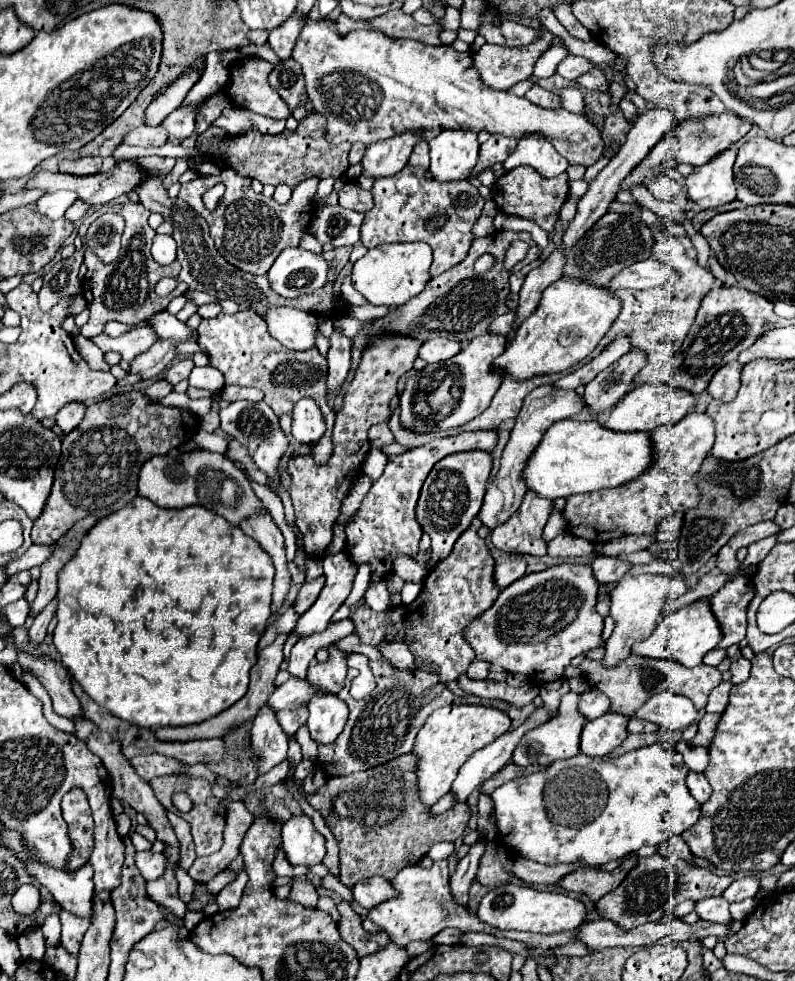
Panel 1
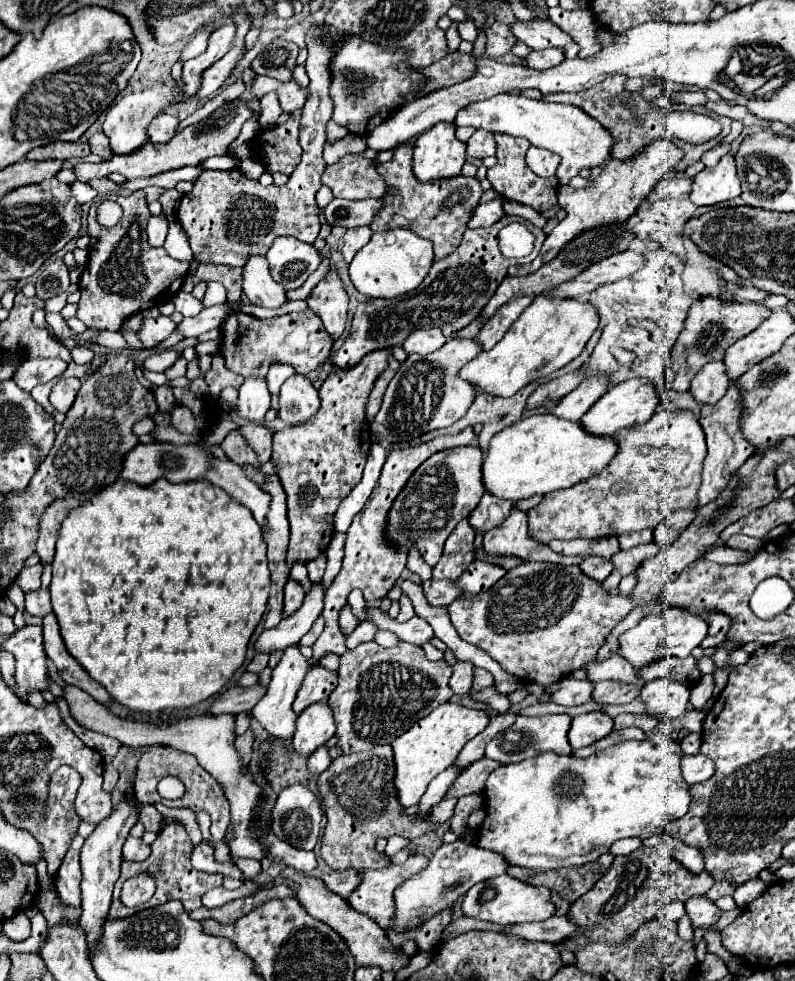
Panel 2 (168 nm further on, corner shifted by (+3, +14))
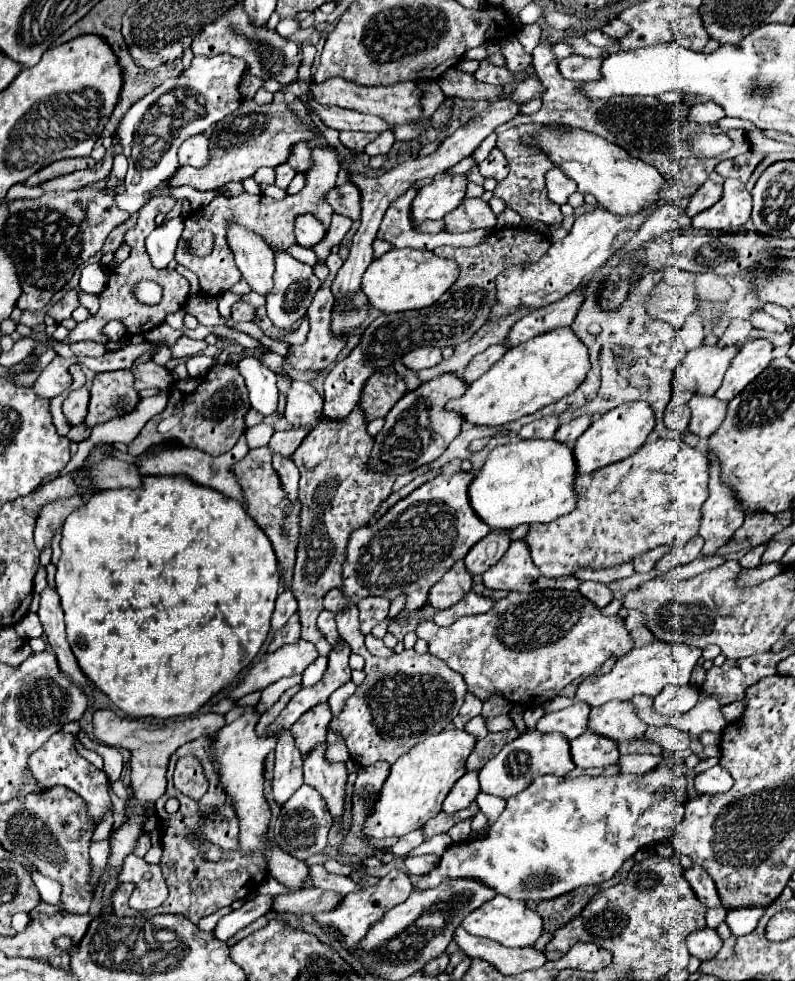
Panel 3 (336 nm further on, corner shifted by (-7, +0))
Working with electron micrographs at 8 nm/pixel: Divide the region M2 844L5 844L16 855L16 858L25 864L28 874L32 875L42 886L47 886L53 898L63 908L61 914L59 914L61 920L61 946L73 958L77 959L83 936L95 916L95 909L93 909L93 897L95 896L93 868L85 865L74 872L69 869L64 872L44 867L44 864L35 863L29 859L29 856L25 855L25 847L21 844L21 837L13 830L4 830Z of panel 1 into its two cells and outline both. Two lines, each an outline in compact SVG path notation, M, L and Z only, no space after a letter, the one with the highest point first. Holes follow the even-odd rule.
M4 830L2 844L5 844L16 855L16 858L25 864L28 874L32 875L42 886L47 886L53 898L65 912L70 912L70 914L78 916L80 919L92 922L95 916L95 909L93 909L93 897L95 896L93 868L85 865L74 872L69 869L64 872L44 867L44 864L35 863L29 859L29 856L25 855L25 847L21 844L21 837L13 830Z
M64 909L59 914L59 918L61 920L61 946L77 959L83 936L91 922L65 912Z

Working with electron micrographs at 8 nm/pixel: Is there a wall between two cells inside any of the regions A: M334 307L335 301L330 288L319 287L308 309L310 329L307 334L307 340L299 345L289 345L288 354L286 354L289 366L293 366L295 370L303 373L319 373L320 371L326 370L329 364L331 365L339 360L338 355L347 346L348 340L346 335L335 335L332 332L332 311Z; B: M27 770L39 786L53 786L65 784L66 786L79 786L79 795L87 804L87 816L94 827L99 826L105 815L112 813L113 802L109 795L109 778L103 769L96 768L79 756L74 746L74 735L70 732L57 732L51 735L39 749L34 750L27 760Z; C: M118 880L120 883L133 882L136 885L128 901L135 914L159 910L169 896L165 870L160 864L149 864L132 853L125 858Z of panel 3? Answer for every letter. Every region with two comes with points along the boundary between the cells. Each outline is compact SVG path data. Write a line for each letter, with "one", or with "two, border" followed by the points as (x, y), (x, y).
A: one
B: one
C: one

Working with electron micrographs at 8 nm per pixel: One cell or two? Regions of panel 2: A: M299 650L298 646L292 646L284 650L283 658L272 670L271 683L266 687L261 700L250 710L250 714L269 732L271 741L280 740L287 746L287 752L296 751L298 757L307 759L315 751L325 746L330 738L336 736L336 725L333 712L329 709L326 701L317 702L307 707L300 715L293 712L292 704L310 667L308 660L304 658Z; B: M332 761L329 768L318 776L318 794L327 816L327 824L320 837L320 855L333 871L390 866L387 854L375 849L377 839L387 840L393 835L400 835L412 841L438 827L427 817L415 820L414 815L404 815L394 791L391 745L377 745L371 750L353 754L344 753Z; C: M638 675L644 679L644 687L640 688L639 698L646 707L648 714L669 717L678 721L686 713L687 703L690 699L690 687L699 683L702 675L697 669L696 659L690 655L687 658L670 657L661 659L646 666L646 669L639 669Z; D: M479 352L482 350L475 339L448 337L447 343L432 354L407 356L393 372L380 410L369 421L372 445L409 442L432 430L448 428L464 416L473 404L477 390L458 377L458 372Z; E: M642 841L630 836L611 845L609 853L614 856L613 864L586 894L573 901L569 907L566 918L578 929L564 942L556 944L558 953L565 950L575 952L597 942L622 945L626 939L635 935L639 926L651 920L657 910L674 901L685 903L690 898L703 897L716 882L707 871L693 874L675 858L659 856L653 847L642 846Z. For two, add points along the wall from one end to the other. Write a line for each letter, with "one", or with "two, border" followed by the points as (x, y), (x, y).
A: two, border (298, 715), (291, 740), (294, 750)
B: one
C: two, border (644, 683), (655, 677), (664, 676), (690, 686)
D: one
E: two, border (641, 846), (625, 855), (621, 854), (614, 857)

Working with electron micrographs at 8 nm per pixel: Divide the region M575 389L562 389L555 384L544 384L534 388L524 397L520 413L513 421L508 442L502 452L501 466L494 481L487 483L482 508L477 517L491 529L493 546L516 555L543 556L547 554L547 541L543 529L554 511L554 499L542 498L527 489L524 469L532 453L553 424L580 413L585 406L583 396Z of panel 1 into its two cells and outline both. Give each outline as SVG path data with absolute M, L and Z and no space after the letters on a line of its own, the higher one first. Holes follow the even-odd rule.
M544 384L534 388L524 397L520 413L513 421L508 442L502 452L501 466L494 481L487 483L487 490L483 498L482 508L477 517L483 525L490 529L500 526L518 511L523 496L527 491L524 480L524 469L532 453L544 438L545 432L553 424L569 419L574 414L580 413L585 406L583 396L576 394L575 389L562 389L555 384Z
M527 489L516 513L504 524L491 529L493 546L516 555L543 556L547 541L543 529L554 511L554 499L542 498Z

